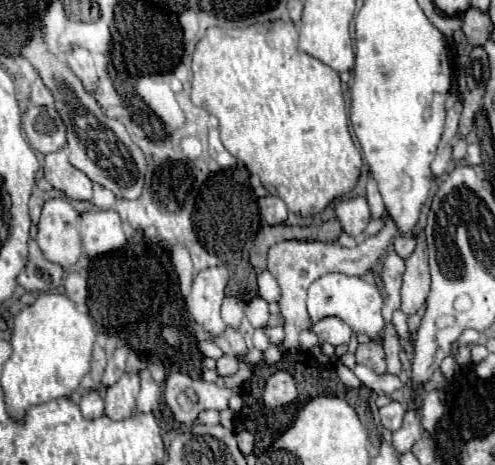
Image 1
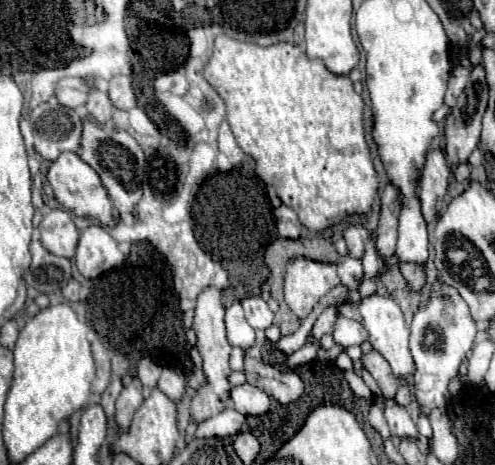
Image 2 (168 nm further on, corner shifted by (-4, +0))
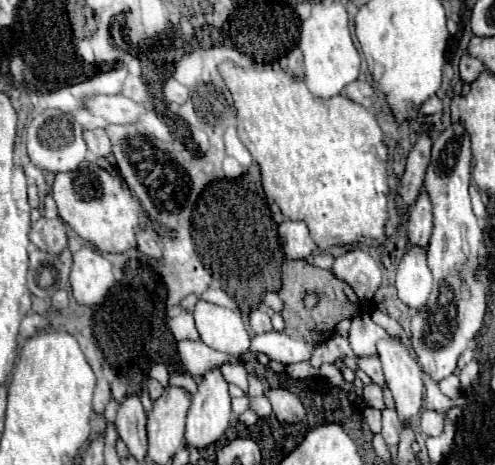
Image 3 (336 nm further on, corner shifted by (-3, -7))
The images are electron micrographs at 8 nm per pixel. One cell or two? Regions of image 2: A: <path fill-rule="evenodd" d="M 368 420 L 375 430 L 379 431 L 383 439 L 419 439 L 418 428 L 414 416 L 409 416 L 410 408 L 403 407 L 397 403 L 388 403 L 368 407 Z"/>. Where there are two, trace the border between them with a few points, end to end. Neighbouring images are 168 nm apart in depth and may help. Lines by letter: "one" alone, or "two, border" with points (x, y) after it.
A: two, border (383, 406), (383, 416), (388, 430), (393, 437)

